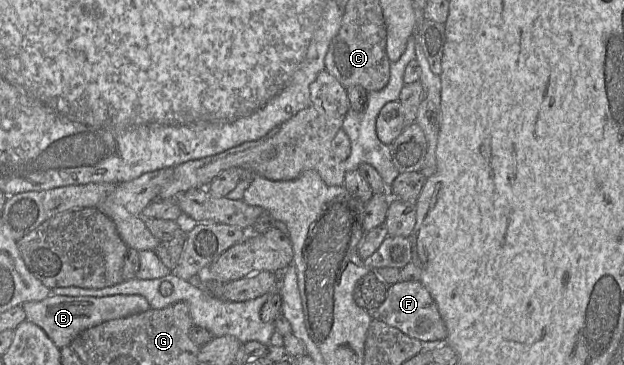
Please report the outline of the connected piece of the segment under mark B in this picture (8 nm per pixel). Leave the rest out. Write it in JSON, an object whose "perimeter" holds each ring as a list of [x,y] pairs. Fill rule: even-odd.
{"perimeter":[[[137,294],[105,297],[50,295],[41,301],[31,301],[21,306],[25,311],[26,320],[42,328],[59,349],[70,346],[71,342],[86,329],[151,309],[147,299]]]}

